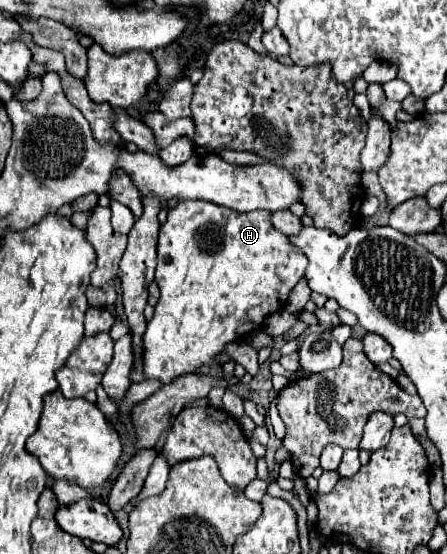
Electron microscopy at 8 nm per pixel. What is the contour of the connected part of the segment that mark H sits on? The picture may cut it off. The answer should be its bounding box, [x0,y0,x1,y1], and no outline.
[143,201,307,383]

